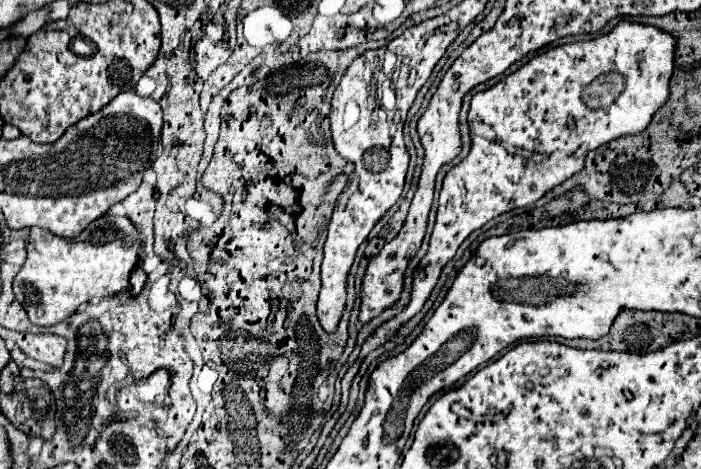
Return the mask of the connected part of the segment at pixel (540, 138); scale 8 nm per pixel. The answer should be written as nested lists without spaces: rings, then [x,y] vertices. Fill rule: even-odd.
[[[623,20],[609,34],[589,40],[551,48],[533,56],[517,72],[497,82],[485,92],[471,98],[469,136],[471,150],[465,160],[453,166],[439,194],[437,220],[429,240],[429,252],[413,272],[413,290],[409,304],[392,319],[381,324],[363,344],[359,358],[343,376],[343,394],[339,410],[331,422],[347,408],[349,386],[363,358],[379,344],[387,342],[397,328],[413,318],[435,288],[441,268],[451,260],[461,242],[491,218],[503,212],[537,202],[545,192],[577,174],[589,150],[607,144],[625,134],[639,134],[651,122],[651,116],[669,98],[669,80],[673,76],[675,38],[659,32],[655,26],[643,26]],[[617,72],[625,78],[625,88],[609,108],[591,110],[581,102],[583,88],[599,74]]]

